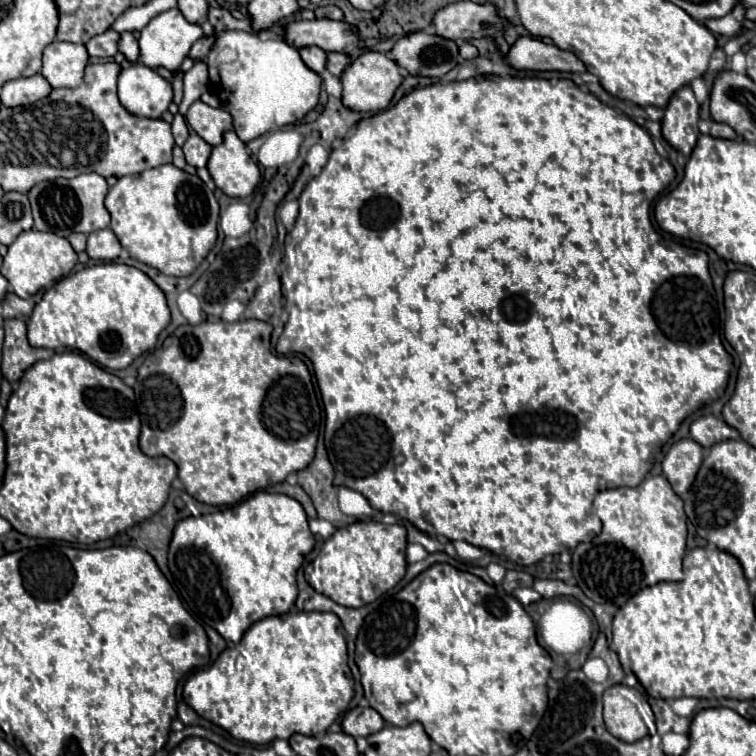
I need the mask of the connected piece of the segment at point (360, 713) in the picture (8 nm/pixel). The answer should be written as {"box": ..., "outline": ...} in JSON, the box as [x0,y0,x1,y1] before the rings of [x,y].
{"box":[341,707,385,737],"outline":[[[355,707],[355,709],[347,711],[341,721],[343,731],[353,737],[367,737],[367,735],[383,729],[383,725],[385,725],[383,717],[371,707]]]}

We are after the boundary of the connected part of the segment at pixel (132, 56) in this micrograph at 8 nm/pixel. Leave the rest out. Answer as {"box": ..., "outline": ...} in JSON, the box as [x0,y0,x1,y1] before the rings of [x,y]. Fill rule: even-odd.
{"box":[117,33,139,61],"outline":[[[121,33],[119,37],[119,43],[117,43],[119,51],[129,59],[129,61],[137,61],[139,57],[139,45],[137,45],[137,39],[131,35],[131,33]]]}

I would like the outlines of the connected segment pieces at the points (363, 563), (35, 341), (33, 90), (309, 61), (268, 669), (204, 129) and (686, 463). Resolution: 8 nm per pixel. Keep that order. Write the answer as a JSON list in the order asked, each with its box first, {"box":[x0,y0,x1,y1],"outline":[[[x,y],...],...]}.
[{"box":[305,521,405,607],"outline":[[[355,521],[341,527],[325,541],[317,558],[305,567],[305,578],[315,591],[339,605],[363,607],[373,603],[405,575],[405,535],[403,525],[385,525],[377,521]]]},{"box":[27,263,171,369],"outline":[[[103,263],[103,265],[85,267],[73,275],[67,275],[61,281],[57,281],[51,289],[47,289],[43,299],[35,305],[29,317],[27,337],[33,347],[79,349],[101,367],[125,369],[141,353],[151,351],[157,345],[159,333],[169,325],[169,321],[171,321],[171,315],[169,315],[169,307],[163,291],[143,271],[131,265]]]},{"box":[1,73,53,107],"outline":[[[37,73],[33,77],[13,79],[1,87],[1,105],[3,107],[31,105],[31,103],[47,97],[47,93],[51,93],[51,89],[53,87],[47,83],[47,79],[41,73]]]},{"box":[299,45,327,73],"outline":[[[311,45],[311,47],[301,47],[301,49],[299,49],[299,53],[301,53],[301,59],[305,61],[305,65],[307,65],[307,67],[311,67],[311,69],[315,69],[315,73],[325,71],[327,53],[325,53],[323,49],[319,49],[319,47]]]},{"box":[183,611,353,745],"outline":[[[319,611],[285,613],[253,623],[235,647],[225,649],[211,667],[193,673],[183,687],[185,703],[201,717],[223,727],[231,737],[255,745],[267,745],[275,739],[289,739],[295,733],[309,737],[325,733],[329,725],[337,721],[341,713],[345,713],[351,697],[353,677],[347,665],[343,625],[335,613]]]},{"box":[185,101,233,145],"outline":[[[195,101],[187,115],[185,115],[189,127],[203,137],[209,145],[223,143],[223,133],[233,131],[233,119],[231,115],[221,107],[209,107],[203,101]]]},{"box":[663,439,703,495],"outline":[[[681,439],[673,443],[663,459],[663,473],[671,483],[677,495],[683,495],[691,483],[703,461],[703,447],[693,439]]]}]

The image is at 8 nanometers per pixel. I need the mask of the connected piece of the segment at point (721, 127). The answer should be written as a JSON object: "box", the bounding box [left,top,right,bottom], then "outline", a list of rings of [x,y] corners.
{"box":[711,121,737,139],"outline":[[[713,121],[711,123],[711,135],[713,137],[719,137],[719,139],[737,139],[737,133],[729,127],[729,125],[725,125],[725,123],[717,123],[717,121]]]}

